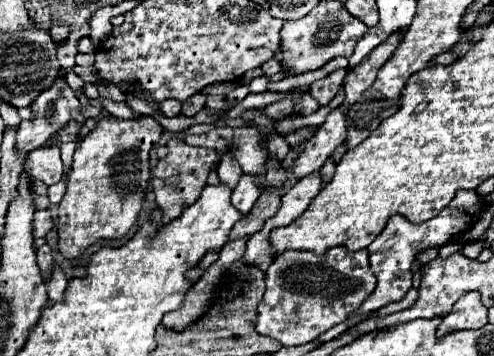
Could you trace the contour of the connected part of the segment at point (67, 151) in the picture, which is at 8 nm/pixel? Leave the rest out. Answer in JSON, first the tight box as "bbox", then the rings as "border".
{"bbox":[60,141,77,167],"border":[[[73,141],[64,143],[60,146],[61,159],[65,166],[71,167],[76,147],[77,144]]]}

